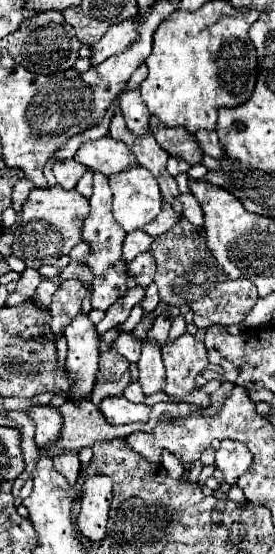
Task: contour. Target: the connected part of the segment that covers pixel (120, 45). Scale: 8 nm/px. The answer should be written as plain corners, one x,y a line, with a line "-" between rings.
142,17
138,19
128,19
128,21
122,21
118,25
112,25
106,35
96,43
92,45
92,55
90,55
90,63
96,67
100,65
104,59
108,59
110,55
118,53
118,51
124,51
134,39
136,39
136,25
142,21

